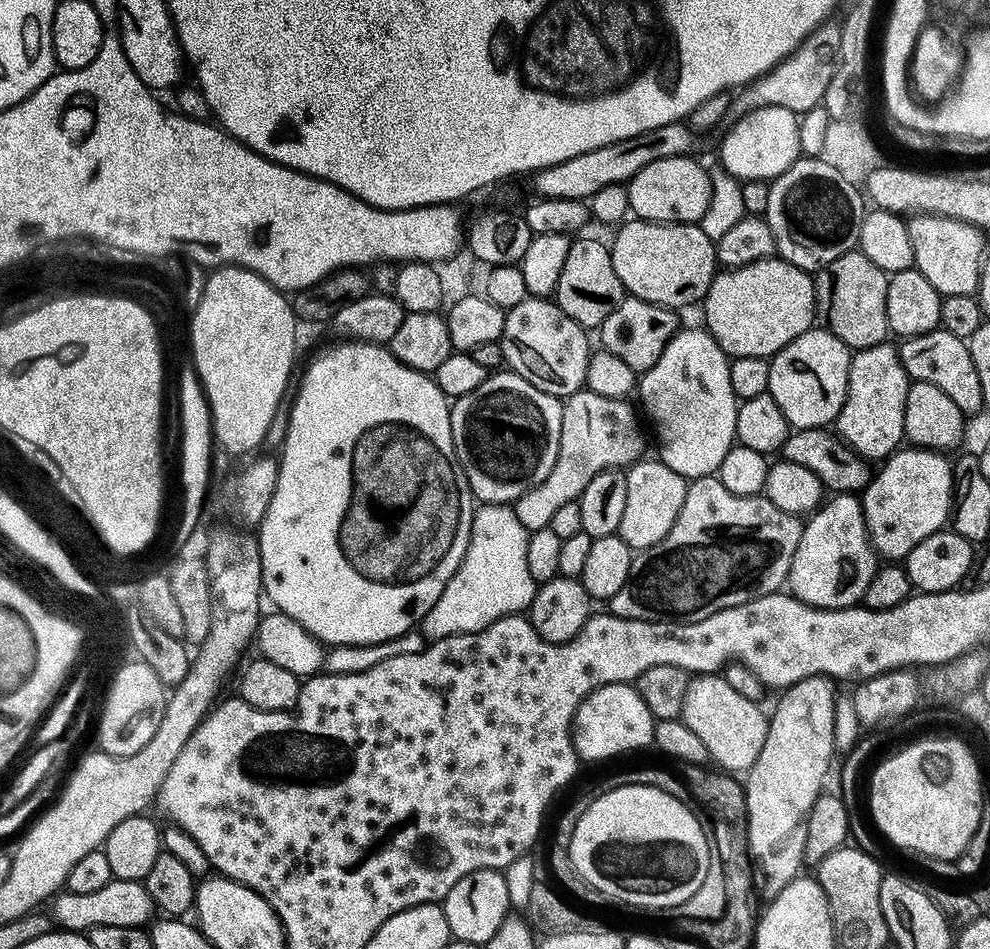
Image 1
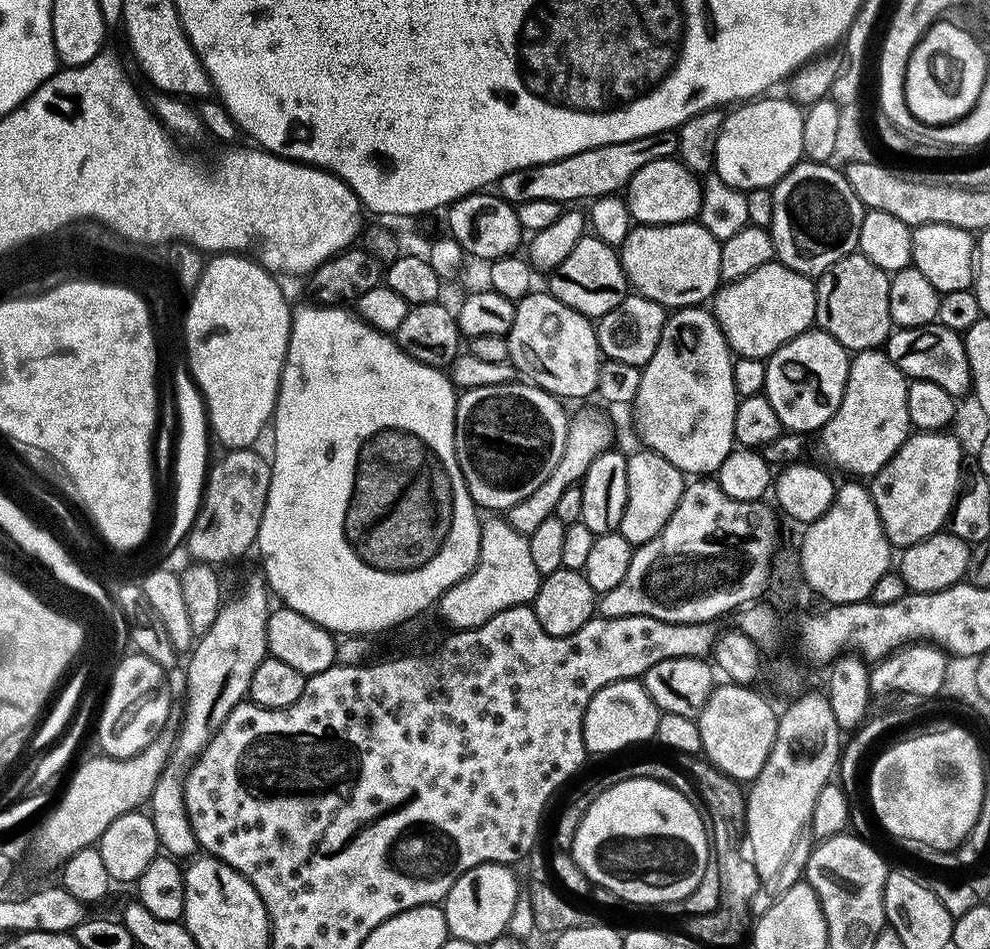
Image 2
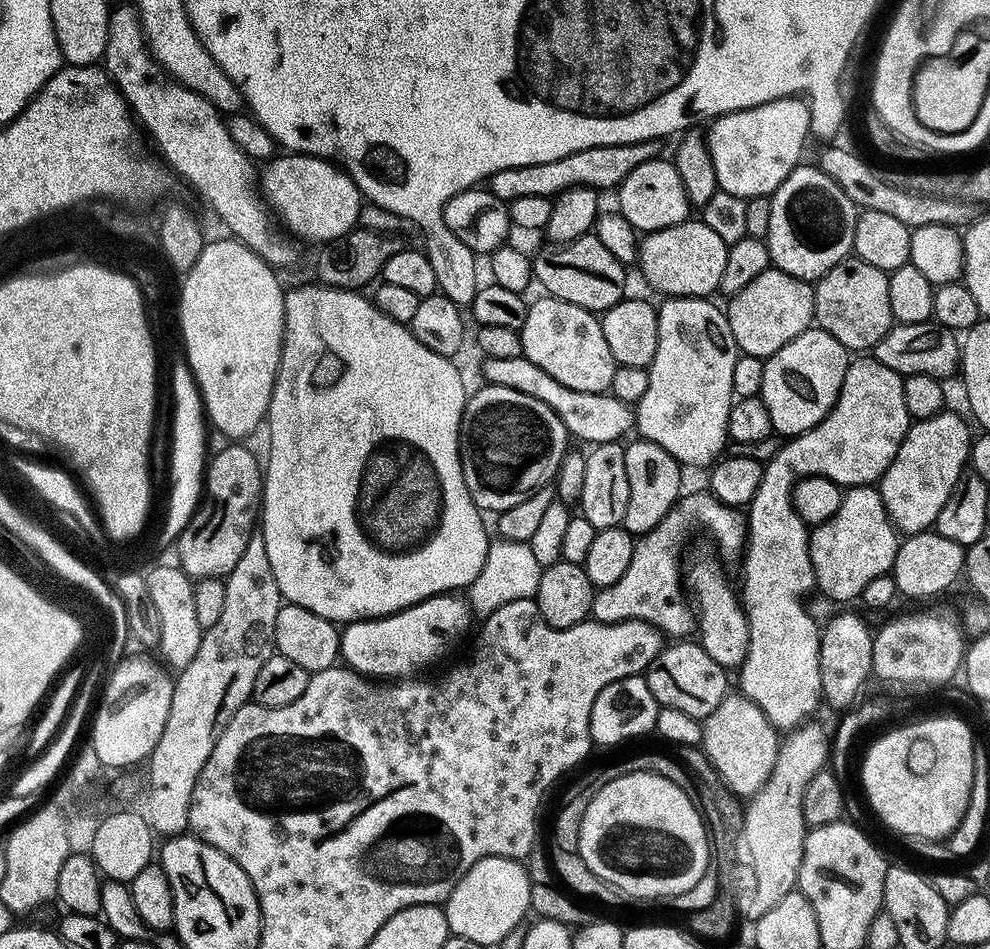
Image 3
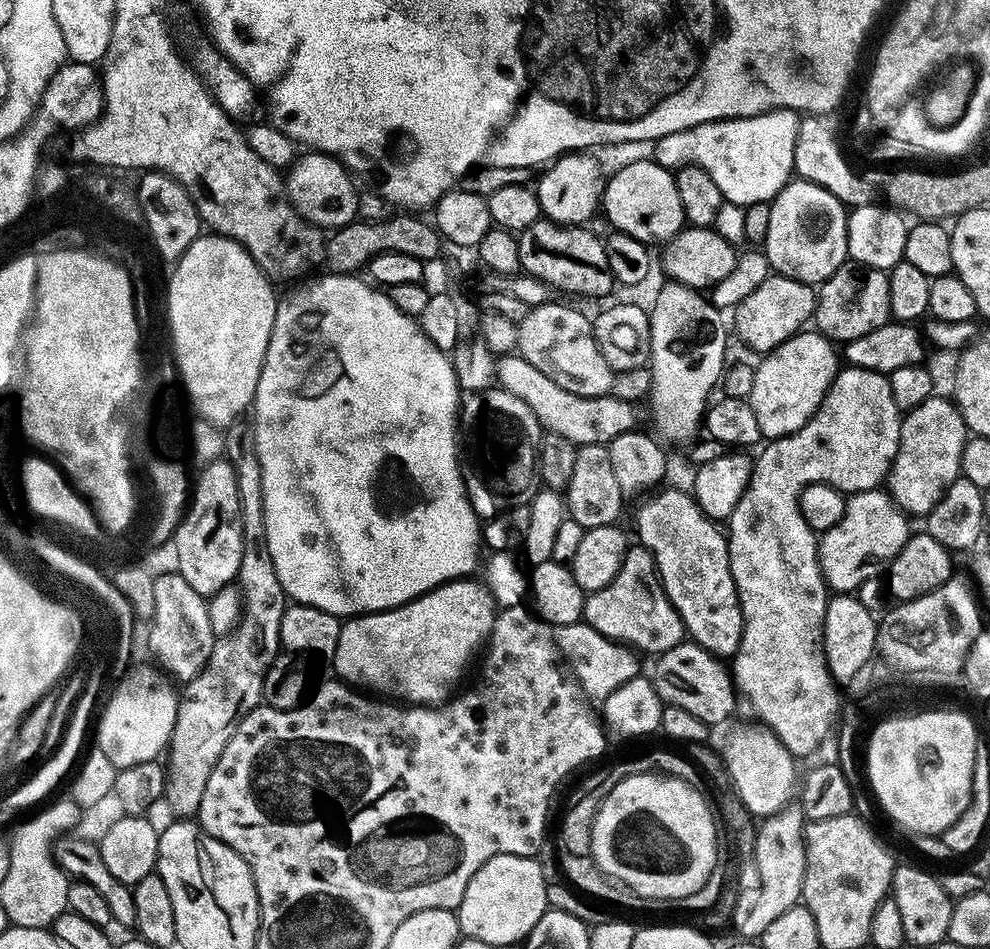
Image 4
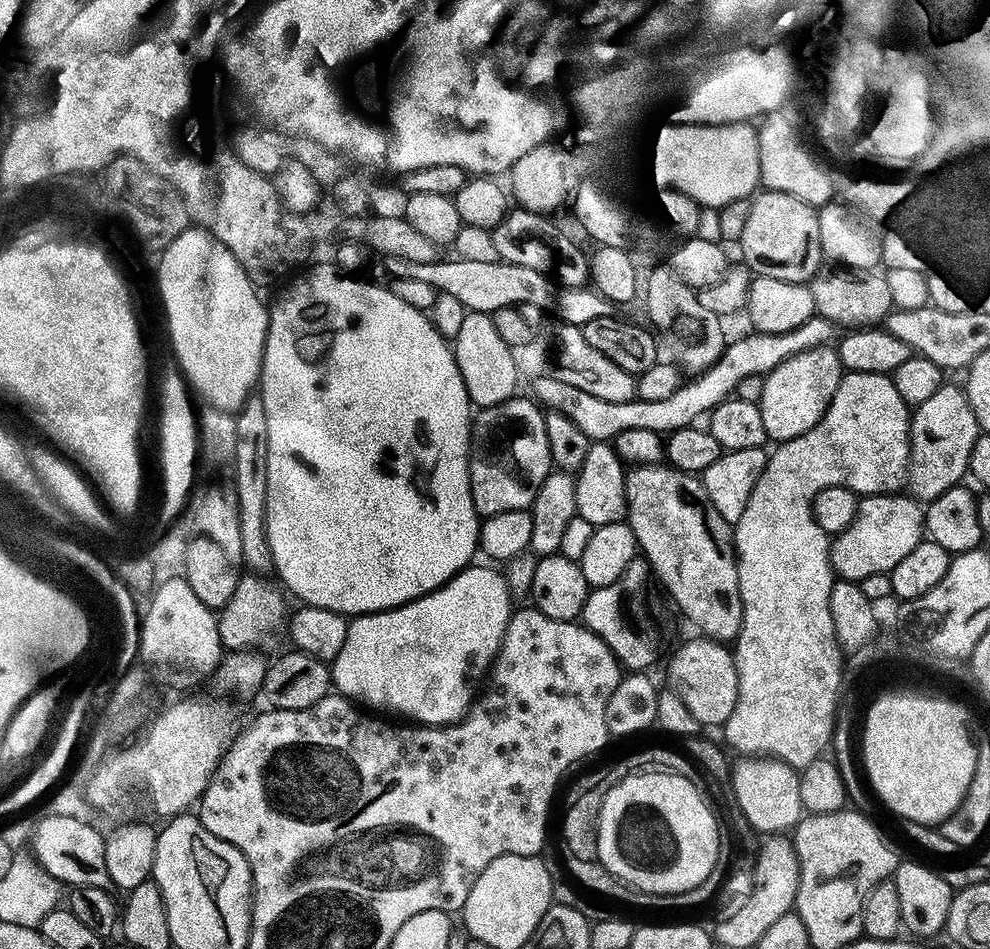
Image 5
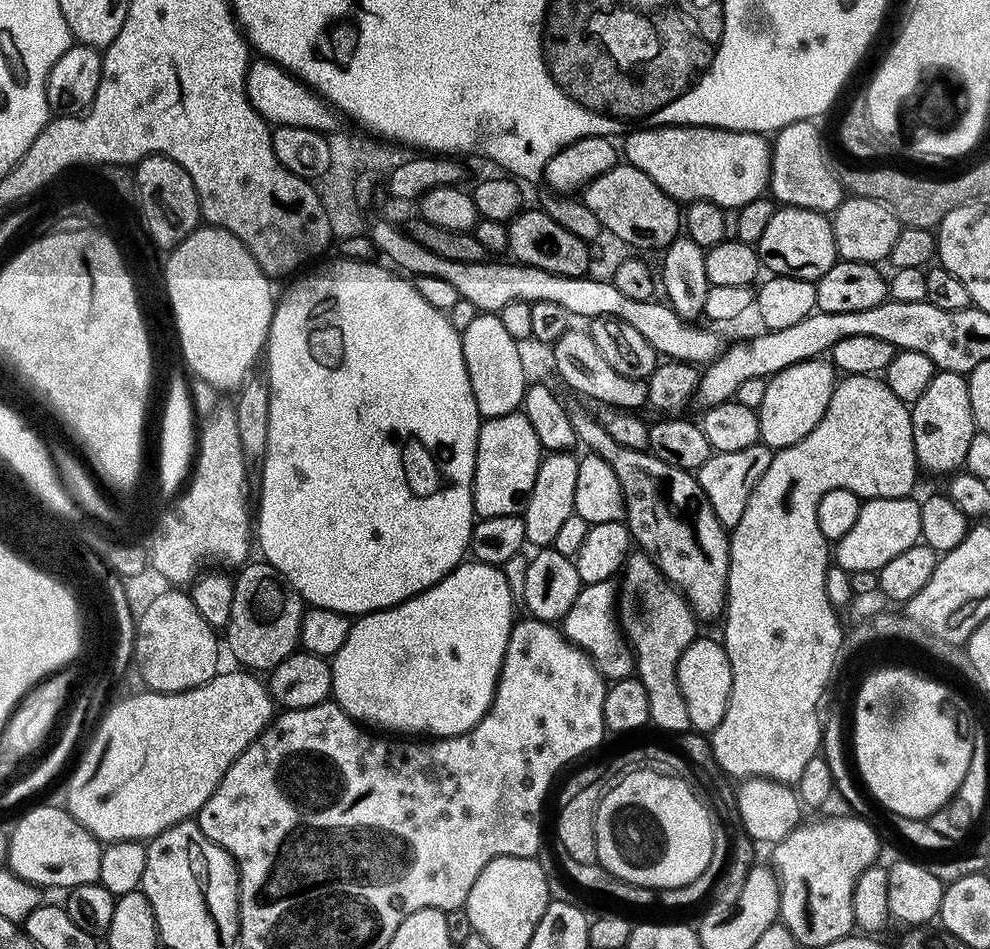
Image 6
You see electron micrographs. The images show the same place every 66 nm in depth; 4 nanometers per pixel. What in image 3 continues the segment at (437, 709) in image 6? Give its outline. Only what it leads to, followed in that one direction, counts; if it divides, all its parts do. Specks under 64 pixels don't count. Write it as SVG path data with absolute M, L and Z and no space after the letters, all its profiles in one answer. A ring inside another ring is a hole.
M441 594L423 600L421 604L412 604L391 616L377 616L371 620L354 620L343 625L340 634L339 659L352 671L361 676L379 678L385 682L415 677L423 668L436 664L448 652L448 647L468 628L474 619L474 613L463 599L456 594Z

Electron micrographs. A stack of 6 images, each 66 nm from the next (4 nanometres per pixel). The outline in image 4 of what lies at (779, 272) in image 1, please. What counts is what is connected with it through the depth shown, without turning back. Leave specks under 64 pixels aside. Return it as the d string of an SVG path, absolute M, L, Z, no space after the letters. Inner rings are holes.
M769 274L766 282L750 294L734 309L736 328L740 336L759 354L767 354L780 344L785 344L791 336L805 327L813 319L816 311L816 292L813 285L803 284L785 276Z

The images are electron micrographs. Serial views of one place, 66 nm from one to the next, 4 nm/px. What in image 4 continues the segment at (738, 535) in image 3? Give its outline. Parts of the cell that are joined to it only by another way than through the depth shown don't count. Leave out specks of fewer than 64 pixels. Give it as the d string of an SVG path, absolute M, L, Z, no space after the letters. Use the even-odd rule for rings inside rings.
M643 546L629 547L622 570L616 575L614 582L610 582L610 586L602 586L602 590L591 593L585 599L582 620L598 630L598 634L635 646L641 653L665 652L681 643L686 636L683 620L668 600L657 575L653 555Z

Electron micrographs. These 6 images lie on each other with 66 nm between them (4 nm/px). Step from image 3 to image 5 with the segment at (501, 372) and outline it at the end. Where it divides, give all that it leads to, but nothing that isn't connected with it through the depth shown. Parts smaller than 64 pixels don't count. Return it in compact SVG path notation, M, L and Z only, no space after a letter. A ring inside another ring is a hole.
M814 314L802 322L802 326L789 332L774 335L753 331L751 335L740 336L736 341L733 339L709 368L690 379L689 384L688 381L681 383L680 389L662 402L646 402L639 398L630 402L602 402L602 398L594 398L594 394L586 394L586 390L578 390L578 386L570 386L551 374L537 378L535 399L545 409L562 414L574 422L574 426L578 426L578 430L582 430L582 434L586 434L592 442L615 441L616 436L626 430L654 430L661 434L677 432L679 428L695 425L699 416L700 419L707 417L712 409L729 399L742 378L765 377L794 354L831 345L837 339L838 326Z

